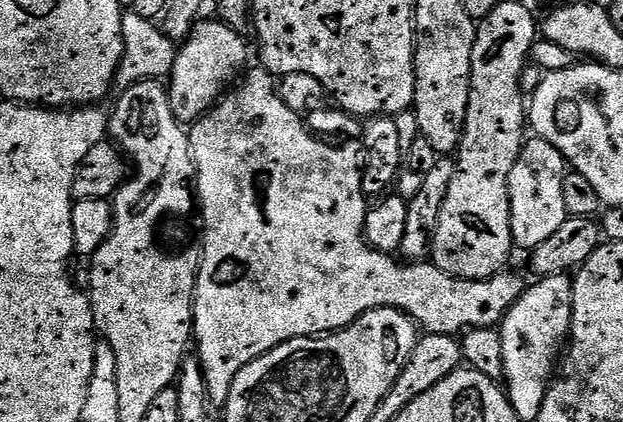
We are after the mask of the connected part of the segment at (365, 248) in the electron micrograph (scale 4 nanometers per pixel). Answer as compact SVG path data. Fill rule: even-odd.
M260 66L254 68L254 72L246 71L240 83L228 94L222 95L221 99L188 129L189 148L193 151L193 164L197 168L195 187L203 221L203 235L200 237L201 265L197 271L197 285L193 295L193 340L195 352L197 348L195 356L205 379L205 390L209 395L210 405L225 405L235 374L239 374L243 366L267 354L275 346L300 336L323 336L330 332L339 332L348 324L356 322L364 312L376 308L398 308L413 320L418 329L428 334L457 336L471 328L497 328L509 307L524 294L526 281L521 281L515 273L509 272L510 270L502 270L488 280L464 280L439 270L432 262L402 262L396 255L372 248L365 240L367 197L361 188L362 145L357 142L328 144L330 142L328 139L314 135L303 119L302 113L291 110L291 107L283 102L278 92L278 81L273 73L265 71Z

